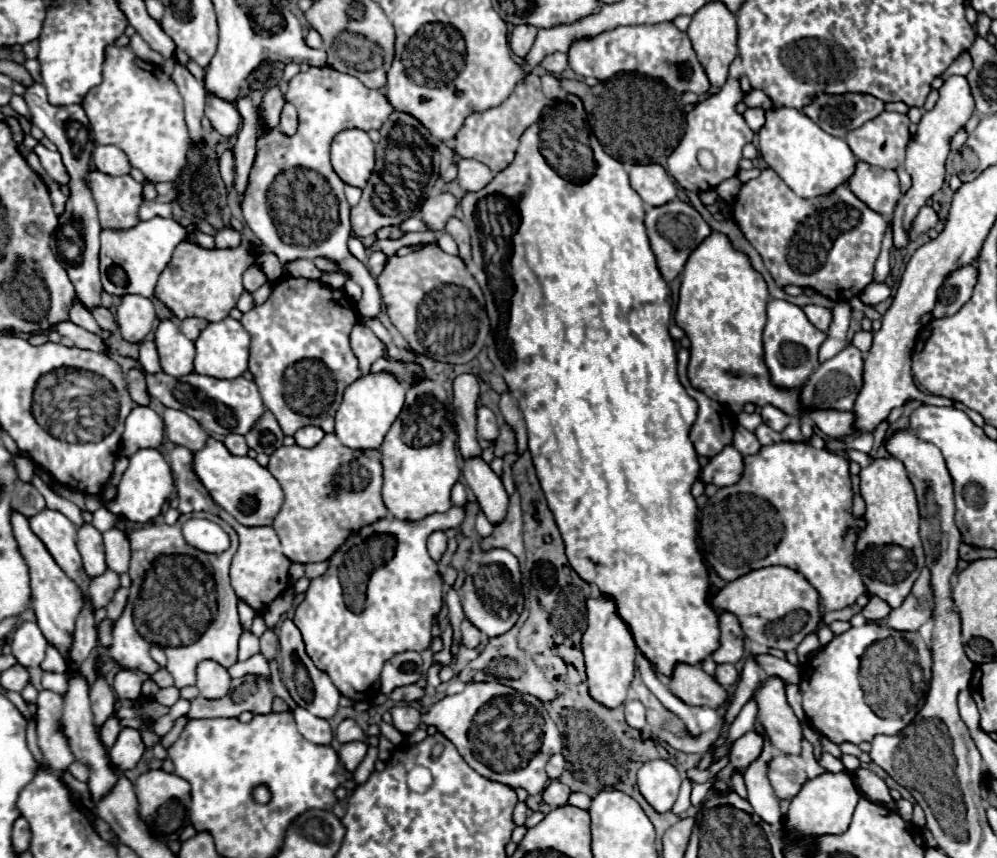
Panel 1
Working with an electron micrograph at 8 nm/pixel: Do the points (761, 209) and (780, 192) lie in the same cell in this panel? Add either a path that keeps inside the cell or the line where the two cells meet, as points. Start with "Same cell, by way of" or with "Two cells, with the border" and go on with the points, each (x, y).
Same cell, by way of (765, 197)

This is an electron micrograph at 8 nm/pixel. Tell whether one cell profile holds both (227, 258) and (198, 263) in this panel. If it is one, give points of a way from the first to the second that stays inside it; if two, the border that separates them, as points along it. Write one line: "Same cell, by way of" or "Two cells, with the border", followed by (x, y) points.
Same cell, by way of (212, 264)

